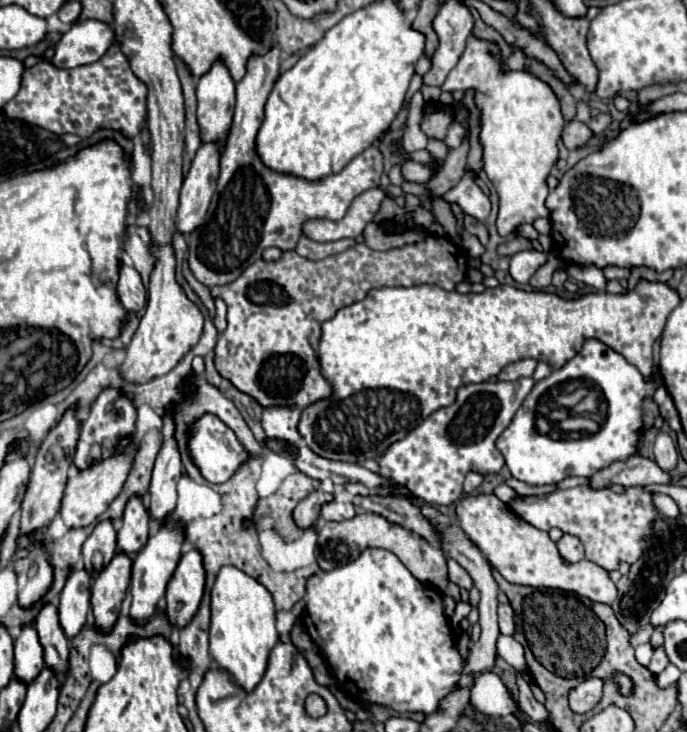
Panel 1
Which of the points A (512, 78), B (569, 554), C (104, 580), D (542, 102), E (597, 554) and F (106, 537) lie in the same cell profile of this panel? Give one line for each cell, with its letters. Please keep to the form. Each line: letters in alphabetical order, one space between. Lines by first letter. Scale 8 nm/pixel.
A D
B
C
E
F

